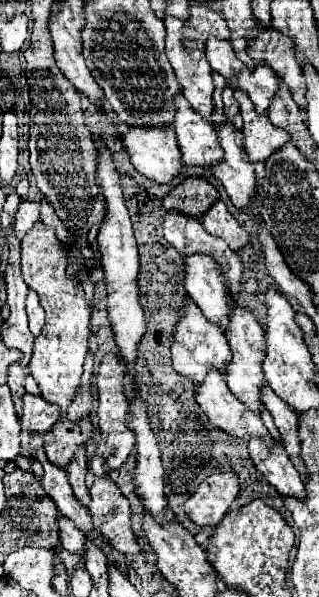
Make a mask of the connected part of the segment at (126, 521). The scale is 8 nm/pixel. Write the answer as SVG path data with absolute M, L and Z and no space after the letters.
M102 476L90 486L90 496L88 512L94 530L98 530L118 552L136 554L140 548L130 526L130 506L120 488L110 476Z

